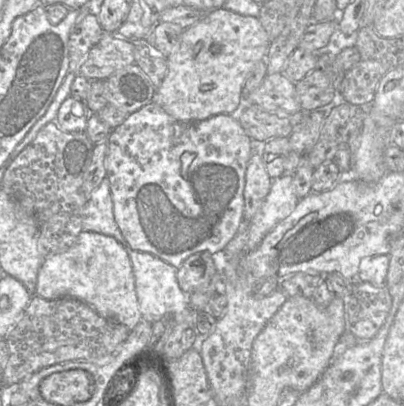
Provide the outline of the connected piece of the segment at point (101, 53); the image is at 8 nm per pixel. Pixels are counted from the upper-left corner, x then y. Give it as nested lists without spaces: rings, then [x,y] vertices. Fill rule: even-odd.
[[[105,32],[89,51],[80,74],[89,81],[107,80],[117,71],[134,64],[135,44],[118,32]]]

